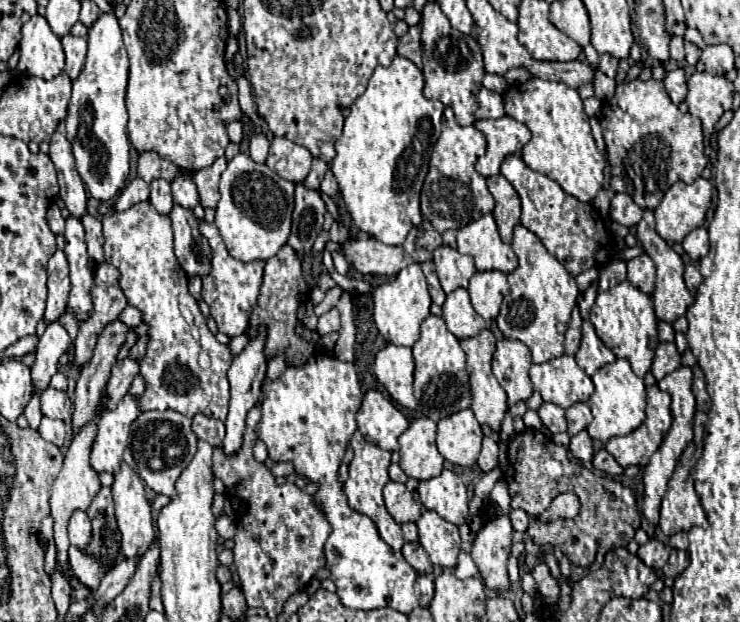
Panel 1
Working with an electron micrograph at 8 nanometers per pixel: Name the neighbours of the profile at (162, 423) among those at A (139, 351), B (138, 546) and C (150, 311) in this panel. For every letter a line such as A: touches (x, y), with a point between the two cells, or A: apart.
A: apart
B: touches (141, 479)
C: touches (170, 409)

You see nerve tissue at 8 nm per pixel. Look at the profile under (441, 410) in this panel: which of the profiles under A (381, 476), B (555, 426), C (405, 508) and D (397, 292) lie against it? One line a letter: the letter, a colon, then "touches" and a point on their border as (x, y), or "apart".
A: apart
B: apart
C: apart
D: touches (419, 328)

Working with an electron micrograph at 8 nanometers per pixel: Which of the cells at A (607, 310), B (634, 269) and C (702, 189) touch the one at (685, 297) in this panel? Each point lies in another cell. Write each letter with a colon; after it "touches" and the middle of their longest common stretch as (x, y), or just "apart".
A: touches (653, 308)
B: touches (655, 270)
C: touches (657, 231)

